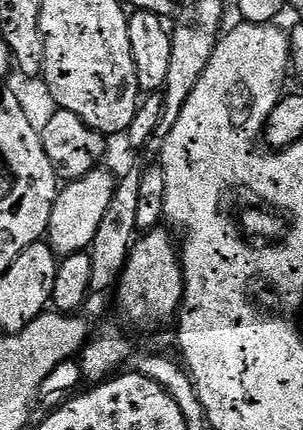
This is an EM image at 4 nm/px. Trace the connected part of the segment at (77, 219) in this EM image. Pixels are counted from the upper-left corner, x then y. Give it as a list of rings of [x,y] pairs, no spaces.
[[[98,167],[87,175],[68,182],[58,192],[47,230],[47,243],[53,248],[54,253],[61,257],[70,257],[72,253],[83,253],[88,250],[95,239],[95,231],[99,231],[99,223],[103,223],[107,207],[111,207],[117,183],[116,176],[112,177],[105,167]]]

